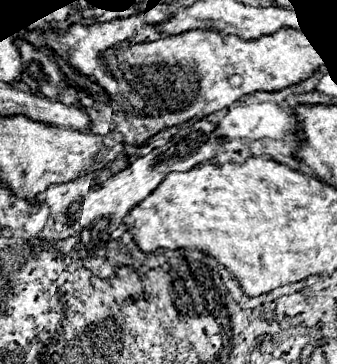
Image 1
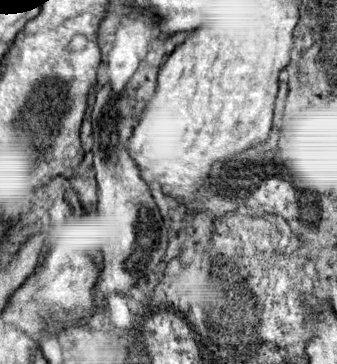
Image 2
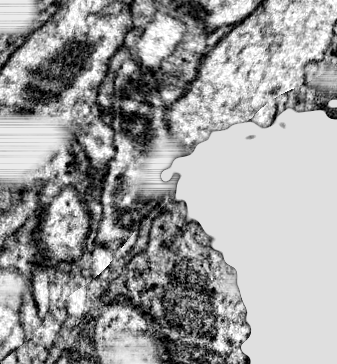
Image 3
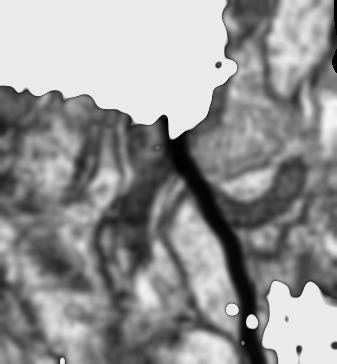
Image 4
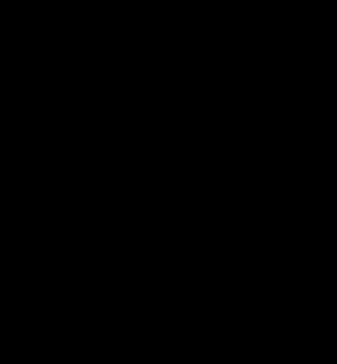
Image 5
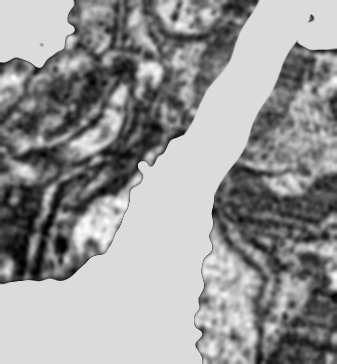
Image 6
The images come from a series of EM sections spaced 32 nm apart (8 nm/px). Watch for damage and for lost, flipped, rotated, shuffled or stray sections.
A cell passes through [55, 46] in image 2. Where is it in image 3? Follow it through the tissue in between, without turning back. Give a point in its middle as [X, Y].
[53, 79]

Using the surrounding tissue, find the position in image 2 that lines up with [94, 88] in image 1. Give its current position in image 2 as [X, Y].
[26, 202]

